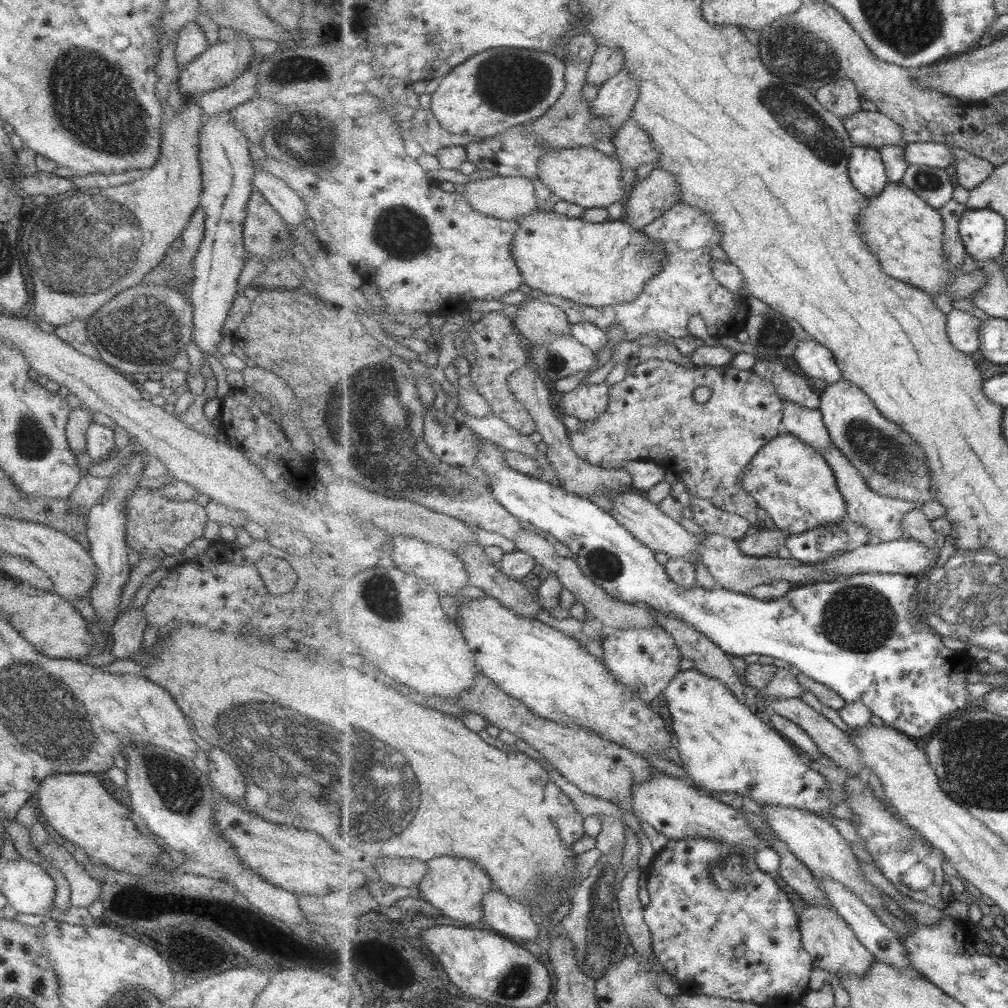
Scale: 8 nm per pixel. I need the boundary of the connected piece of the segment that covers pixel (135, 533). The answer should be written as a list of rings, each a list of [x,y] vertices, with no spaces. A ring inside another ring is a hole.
[[[135,487],[128,494],[127,500],[124,502],[125,521],[125,541],[131,546],[140,558],[155,557],[157,555],[169,556],[181,553],[184,548],[189,546],[195,539],[203,537],[206,523],[206,510],[203,506],[191,501],[171,501],[166,499],[159,493],[159,489]]]

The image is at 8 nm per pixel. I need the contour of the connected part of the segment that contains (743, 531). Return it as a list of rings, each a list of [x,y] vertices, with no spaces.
[[[692,497],[693,518],[707,534],[715,534],[735,540],[746,537],[752,522],[740,514],[721,510],[707,498]]]

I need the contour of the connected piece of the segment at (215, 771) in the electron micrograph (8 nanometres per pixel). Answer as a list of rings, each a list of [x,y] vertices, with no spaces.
[[[217,746],[210,747],[207,759],[207,775],[212,788],[231,803],[237,804],[236,800],[244,800],[246,782],[233,759]]]

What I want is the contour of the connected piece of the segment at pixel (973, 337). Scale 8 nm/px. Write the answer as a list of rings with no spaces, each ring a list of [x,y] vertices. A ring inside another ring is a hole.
[[[961,310],[948,314],[948,335],[957,350],[967,355],[980,350],[980,328],[983,321]]]

